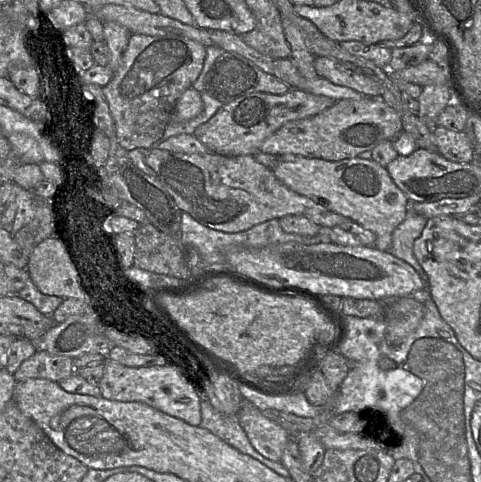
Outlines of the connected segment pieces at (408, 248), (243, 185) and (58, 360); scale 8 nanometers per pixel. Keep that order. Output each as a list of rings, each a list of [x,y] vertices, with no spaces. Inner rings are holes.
[[[408,200],[406,217],[393,231],[392,244],[388,252],[410,264],[426,280],[426,274],[413,253],[413,245],[421,235],[428,219],[417,214],[412,209],[411,203],[416,202]]]
[[[152,147],[145,156],[145,162],[155,171],[181,211],[213,230],[241,232],[286,215],[303,216],[327,228],[351,220],[287,188],[270,168],[259,163],[253,155],[224,156],[212,152],[186,154]]]
[[[42,349],[23,361],[14,373],[17,382],[32,378],[43,378],[54,382],[71,376],[74,373],[73,359],[66,356],[55,356]]]

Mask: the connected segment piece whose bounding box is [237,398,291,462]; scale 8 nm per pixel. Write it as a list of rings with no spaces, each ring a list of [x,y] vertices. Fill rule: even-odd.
[[[245,398],[237,416],[252,446],[267,459],[281,462],[284,447],[291,438],[286,430],[266,418],[257,406]]]

